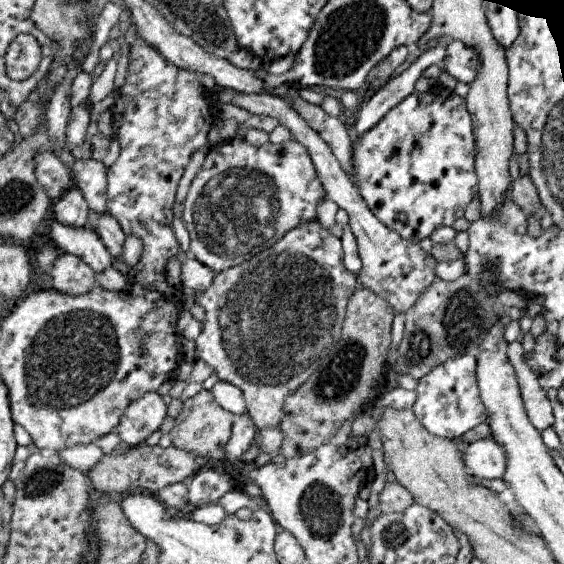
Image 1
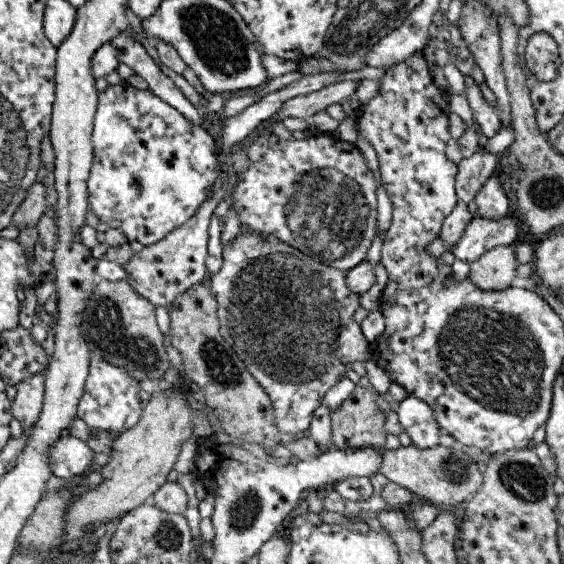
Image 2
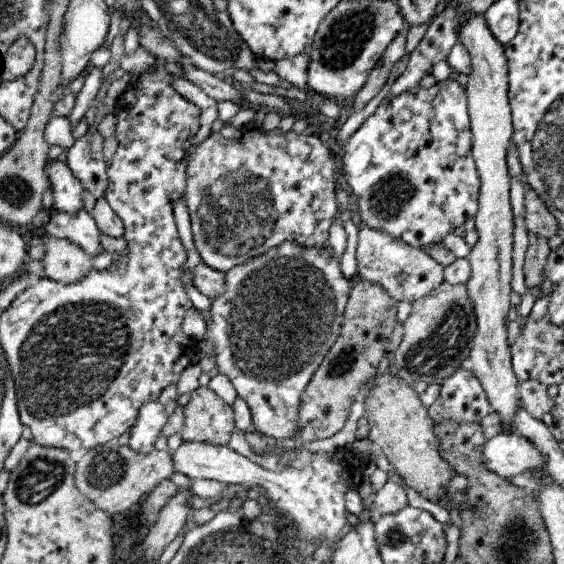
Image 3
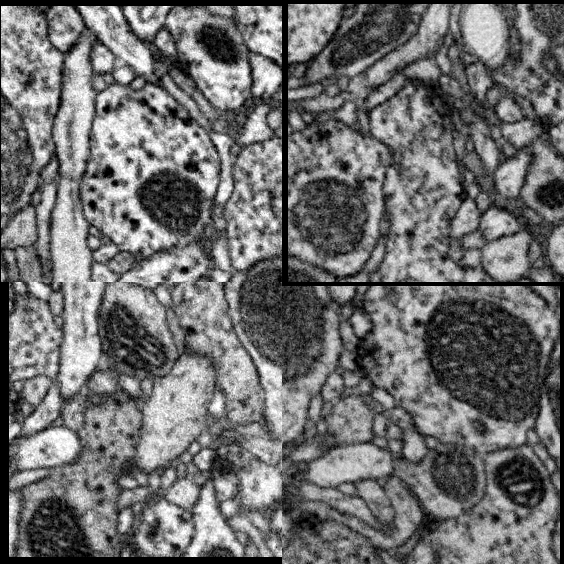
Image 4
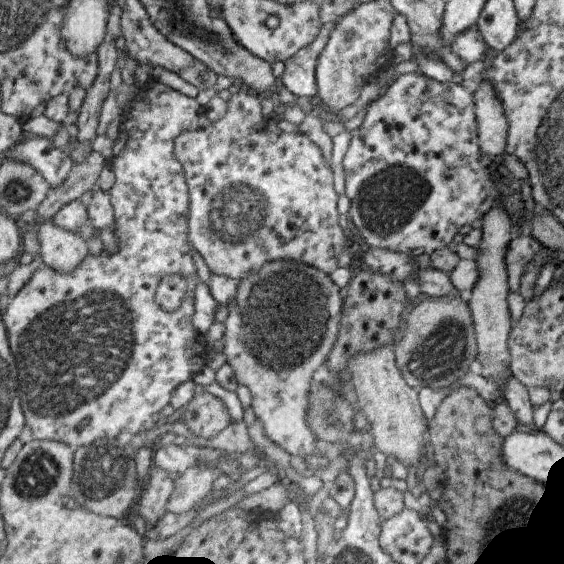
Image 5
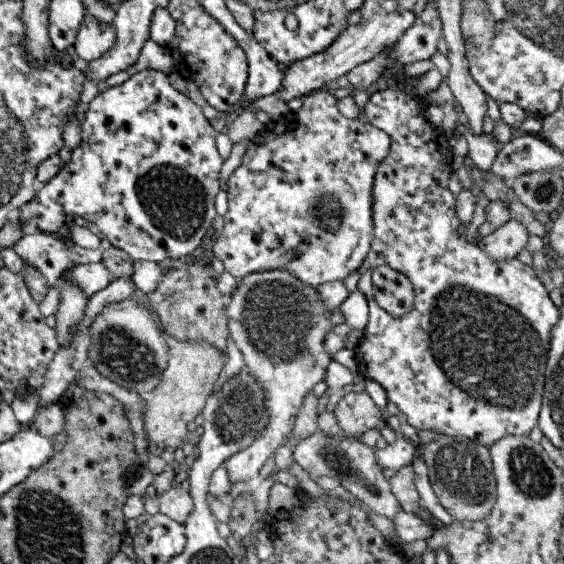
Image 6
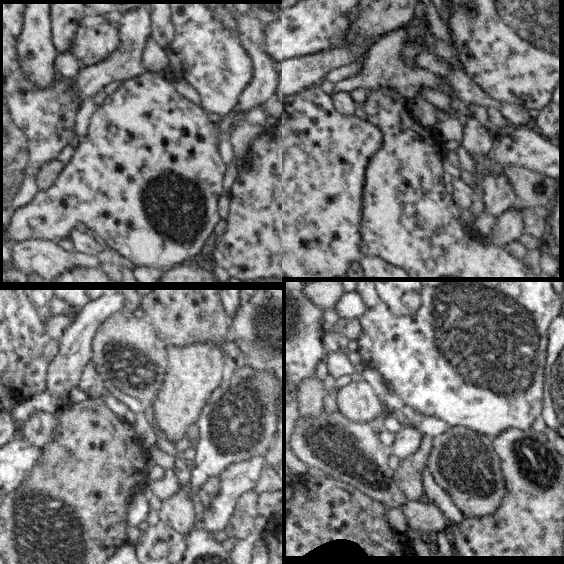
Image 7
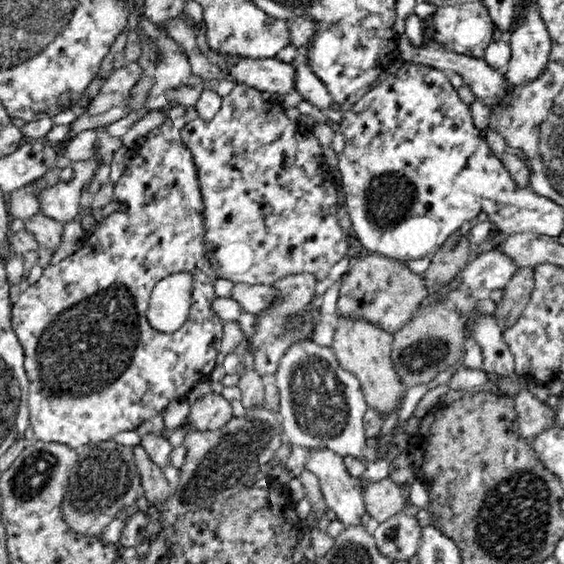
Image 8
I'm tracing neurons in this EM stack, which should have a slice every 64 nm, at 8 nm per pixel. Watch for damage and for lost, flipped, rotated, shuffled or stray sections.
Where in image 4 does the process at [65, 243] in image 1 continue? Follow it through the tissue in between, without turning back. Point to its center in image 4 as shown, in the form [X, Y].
[493, 224]

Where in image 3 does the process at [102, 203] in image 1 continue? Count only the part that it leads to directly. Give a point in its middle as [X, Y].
[94, 174]

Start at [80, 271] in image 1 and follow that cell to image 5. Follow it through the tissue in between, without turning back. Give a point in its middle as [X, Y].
[63, 250]

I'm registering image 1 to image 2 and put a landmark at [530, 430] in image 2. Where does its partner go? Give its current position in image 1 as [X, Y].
[33, 430]

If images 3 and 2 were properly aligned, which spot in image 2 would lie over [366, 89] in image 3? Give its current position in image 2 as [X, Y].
[197, 89]

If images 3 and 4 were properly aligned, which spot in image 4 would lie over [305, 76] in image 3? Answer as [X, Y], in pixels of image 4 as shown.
[259, 81]

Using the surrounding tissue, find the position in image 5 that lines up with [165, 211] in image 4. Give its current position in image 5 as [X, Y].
[399, 206]

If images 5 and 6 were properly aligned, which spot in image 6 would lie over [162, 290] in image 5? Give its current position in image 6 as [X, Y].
[401, 290]

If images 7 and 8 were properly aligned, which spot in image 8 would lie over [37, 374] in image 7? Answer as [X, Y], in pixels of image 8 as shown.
[524, 360]

